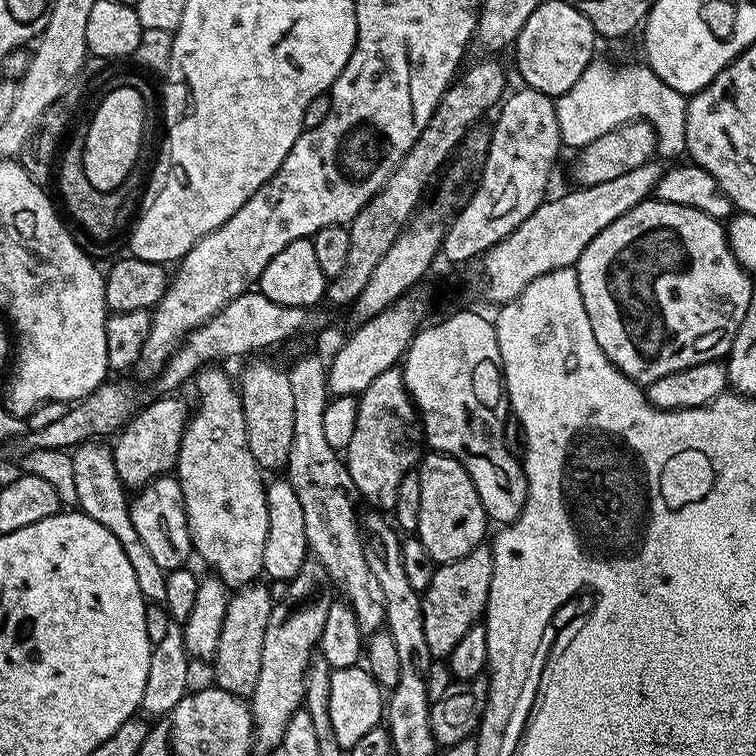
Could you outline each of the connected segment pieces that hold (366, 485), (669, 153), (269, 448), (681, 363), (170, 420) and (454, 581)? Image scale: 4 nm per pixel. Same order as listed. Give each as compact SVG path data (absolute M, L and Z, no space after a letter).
M395 367L386 370L386 374L378 374L378 378L374 378L374 382L370 382L370 386L366 386L366 390L360 393L355 404L356 421L353 422L352 433L348 436L348 456L346 452L348 473L363 503L365 500L368 506L376 510L395 509L398 485L408 472L413 471L419 465L422 459L420 447L423 449L426 444L420 414L415 404L412 403L412 396L408 393L403 371Z
M599 60L582 70L582 78L578 78L570 90L555 97L561 141L567 147L569 144L572 150L579 150L594 142L594 138L602 138L602 134L610 134L610 130L628 124L631 120L647 120L656 131L657 153L668 162L683 157L686 152L688 109L688 100L684 95L666 86L666 82L662 82L662 78L658 78L658 74L654 74L647 63L624 64L621 68L615 68Z
M268 360L248 364L238 376L238 391L246 418L246 442L261 469L283 469L288 462L290 446L294 442L294 394L290 391L287 371Z
M655 198L643 200L622 218L610 222L586 246L574 267L592 336L598 338L598 346L602 346L609 362L641 386L658 382L674 370L727 357L738 326L746 318L754 287L748 277L751 275L734 258L721 221L702 214L702 210Z
M164 394L161 400L143 408L144 405L124 424L122 431L115 437L116 444L111 445L118 478L128 490L139 490L159 476L169 475L175 469L190 415L189 405L184 405L176 394Z
M481 542L470 554L437 567L434 578L430 578L430 586L420 598L422 631L426 634L426 646L430 646L430 654L433 658L448 657L454 650L454 646L458 646L458 642L462 642L466 630L470 630L475 624L481 623L484 611L488 609L490 578L494 578L494 558L492 557L491 547L484 542Z

